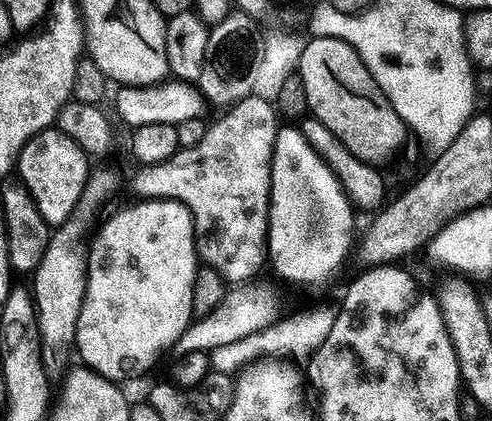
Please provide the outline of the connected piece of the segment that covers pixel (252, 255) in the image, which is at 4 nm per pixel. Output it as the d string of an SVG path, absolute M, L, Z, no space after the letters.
M249 94L247 98L243 98L240 102L227 109L226 114L218 122L211 123L207 127L205 136L202 140L193 147L186 147L181 149L174 156L170 156L170 160L166 160L162 164L154 164L153 166L140 166L137 169L137 174L132 178L132 190L141 199L147 200L149 198L172 198L176 202L180 202L190 212L190 216L194 220L194 228L196 229L196 253L202 259L203 265L213 266L227 280L232 284L244 284L252 278L260 269L265 269L266 266L266 249L268 246L268 209L270 208L270 172L272 171L272 153L274 152L274 140L276 134L280 131L281 123L276 122L278 117L278 110L271 101L260 99L254 94Z

